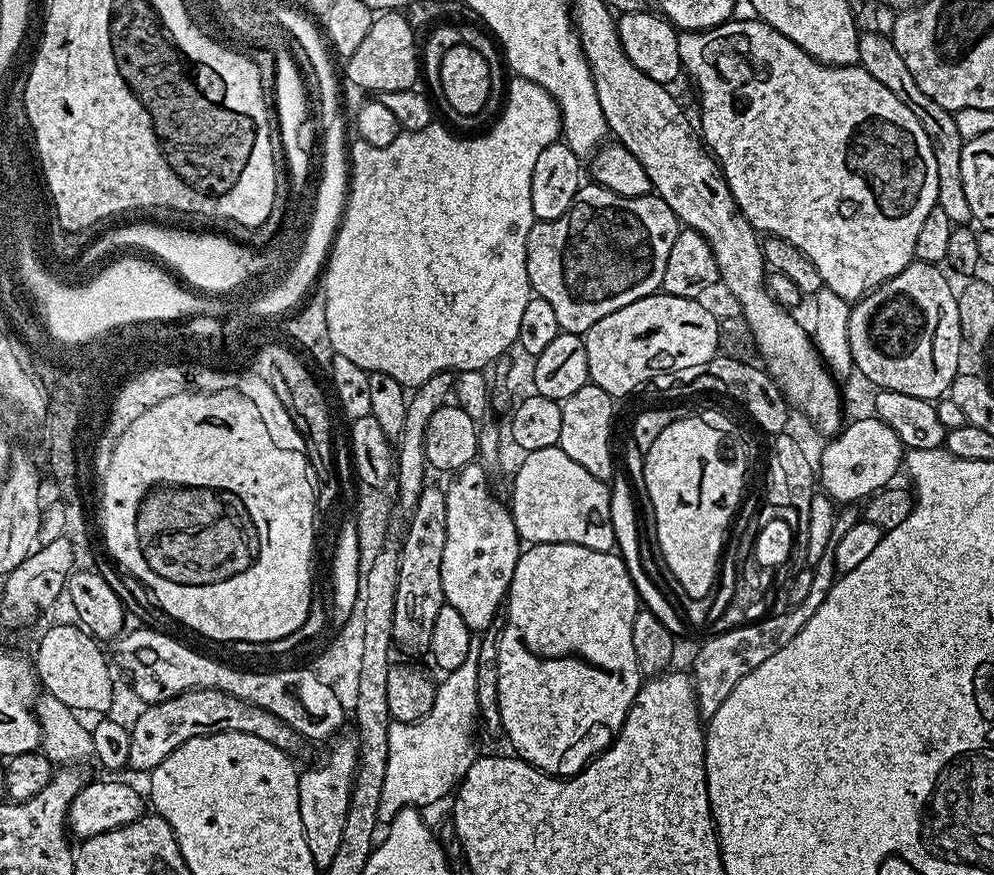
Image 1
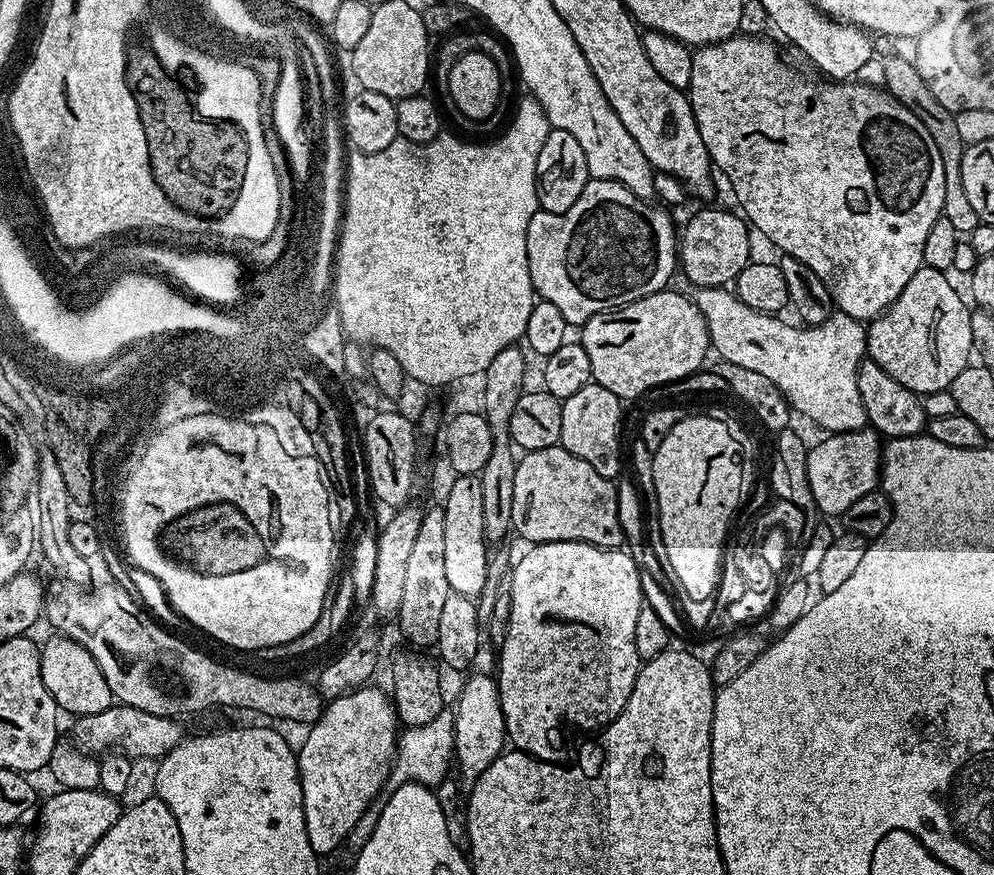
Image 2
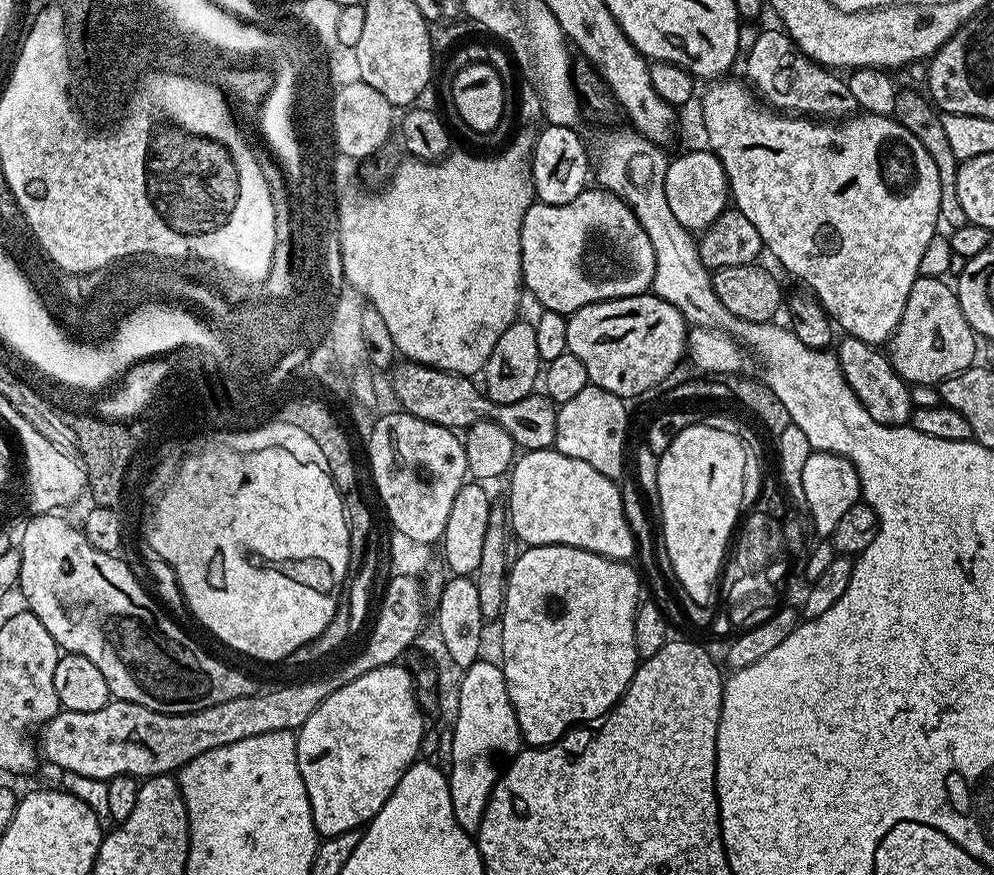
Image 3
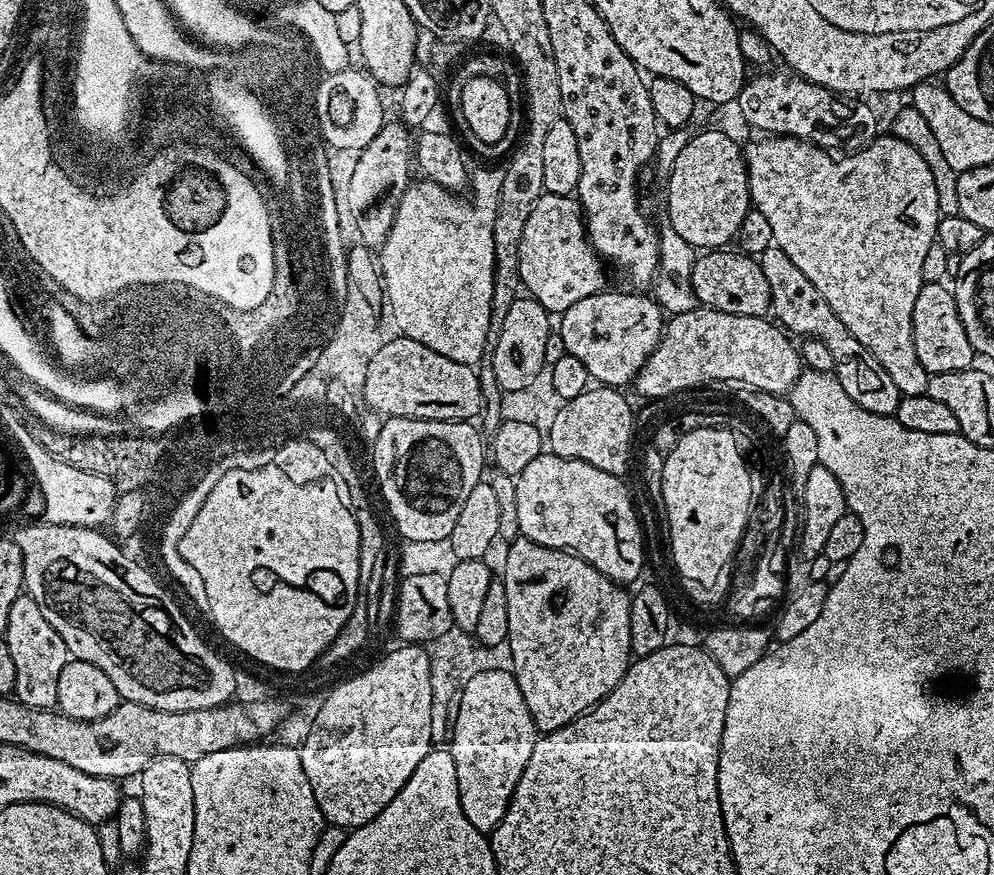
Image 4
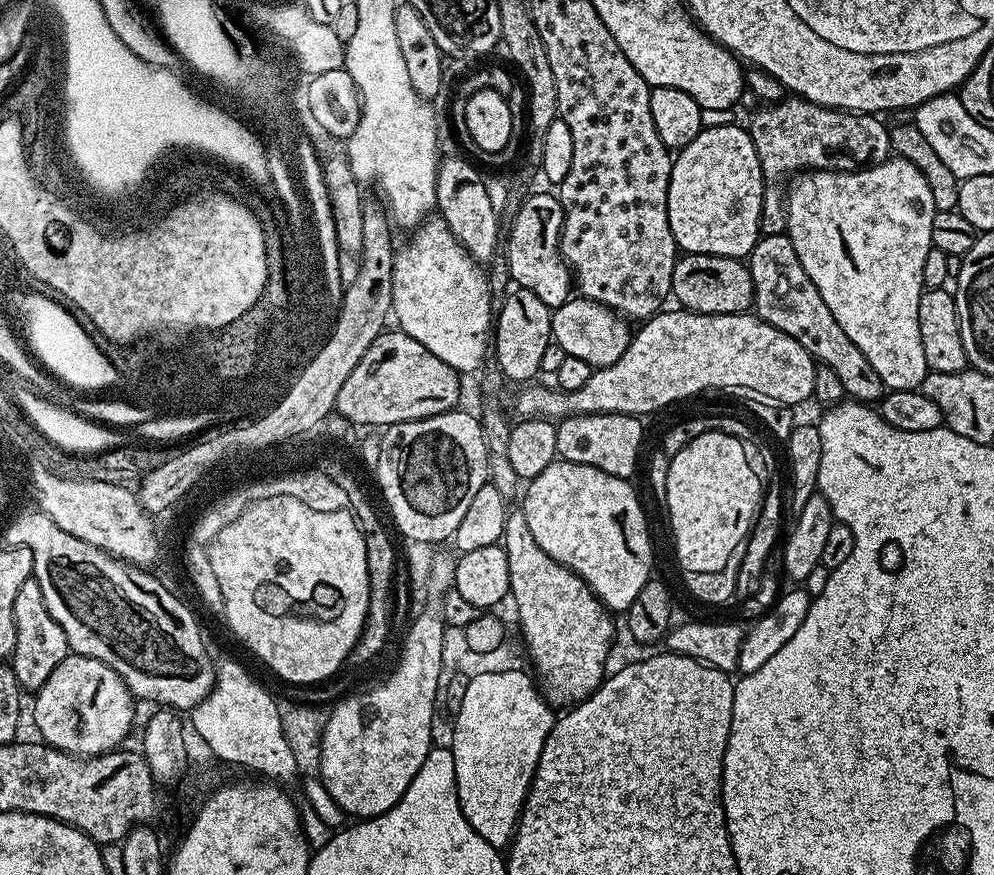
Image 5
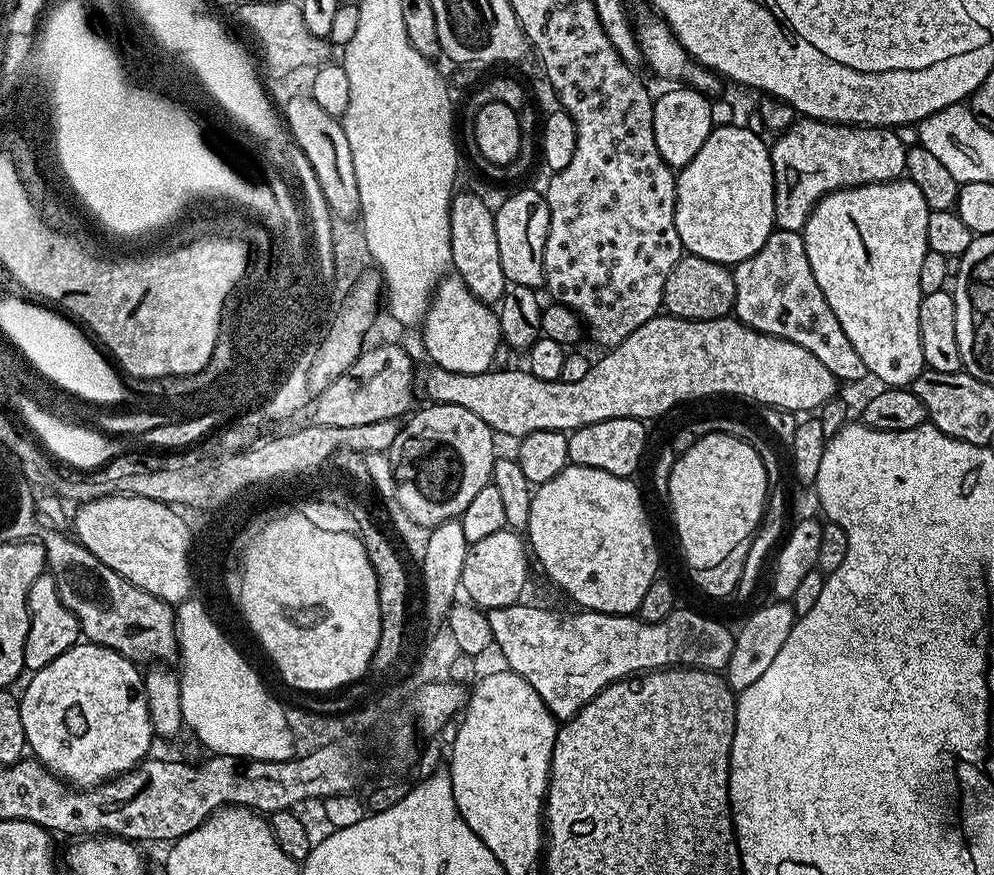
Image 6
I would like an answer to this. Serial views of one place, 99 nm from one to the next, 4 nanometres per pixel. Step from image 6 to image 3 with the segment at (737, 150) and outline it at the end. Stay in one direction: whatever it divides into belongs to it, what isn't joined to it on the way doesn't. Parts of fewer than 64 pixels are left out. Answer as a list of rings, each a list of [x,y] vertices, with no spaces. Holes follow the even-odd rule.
[[[711,150],[704,152],[688,152],[685,156],[669,159],[664,189],[666,202],[670,202],[670,210],[674,218],[683,228],[693,234],[699,234],[708,228],[722,215],[730,204],[728,179],[720,159]]]

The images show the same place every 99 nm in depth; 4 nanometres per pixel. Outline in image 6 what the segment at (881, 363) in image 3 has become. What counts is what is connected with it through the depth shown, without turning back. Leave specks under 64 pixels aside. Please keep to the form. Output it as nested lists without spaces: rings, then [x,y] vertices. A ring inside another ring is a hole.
[[[790,230],[772,231],[770,238],[766,238],[762,250],[758,250],[758,254],[746,258],[732,268],[732,277],[736,291],[735,319],[749,324],[762,334],[780,336],[802,346],[802,350],[810,350],[810,354],[814,354],[814,358],[818,358],[818,362],[822,362],[822,366],[826,366],[826,370],[830,370],[830,374],[834,374],[837,381],[860,380],[863,376],[869,375],[866,362],[858,358],[858,350],[854,350],[850,338],[846,338],[834,310],[830,310],[830,302],[826,302],[814,278],[814,270],[810,270],[810,258],[806,258],[806,246],[801,233]]]

